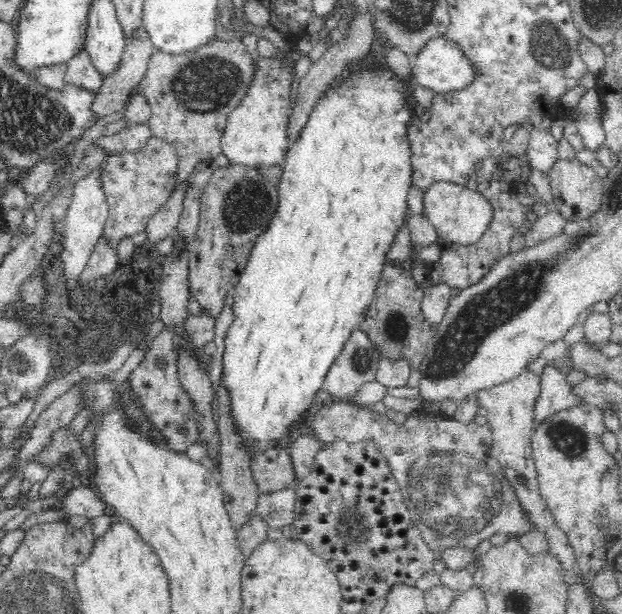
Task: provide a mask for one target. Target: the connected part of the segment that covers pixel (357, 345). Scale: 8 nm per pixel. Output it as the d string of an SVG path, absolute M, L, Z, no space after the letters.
M355 329L351 338L346 342L344 351L326 374L326 380L323 391L332 394L336 399L349 400L354 398L356 392L365 384L374 381L376 378L378 364L373 363L373 351L376 349L373 341L368 337L366 332L361 329Z

